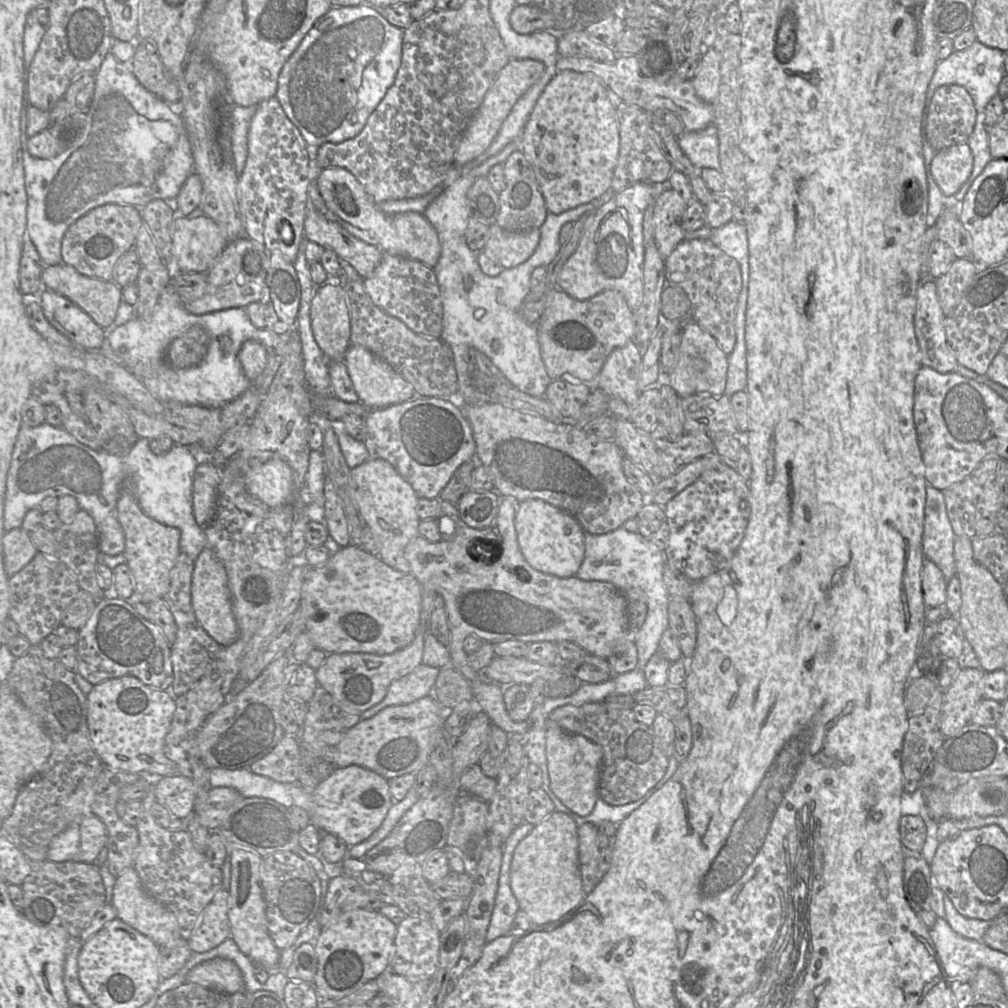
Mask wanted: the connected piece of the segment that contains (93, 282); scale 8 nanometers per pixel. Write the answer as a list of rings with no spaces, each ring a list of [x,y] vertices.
[[[64,263],[44,267],[42,272],[43,289],[52,290],[75,303],[103,329],[110,327],[122,301],[122,288],[114,281],[105,281],[79,273]]]

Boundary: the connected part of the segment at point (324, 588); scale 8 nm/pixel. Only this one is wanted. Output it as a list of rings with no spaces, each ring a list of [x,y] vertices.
[[[347,545],[341,547],[337,552],[332,553],[331,557],[324,565],[312,567],[309,570],[302,586],[300,609],[305,617],[305,631],[310,634],[316,648],[328,654],[358,652],[386,655],[406,647],[413,640],[420,622],[421,602],[422,586],[413,574],[403,573],[393,569],[384,563],[379,556],[366,552],[362,547]]]

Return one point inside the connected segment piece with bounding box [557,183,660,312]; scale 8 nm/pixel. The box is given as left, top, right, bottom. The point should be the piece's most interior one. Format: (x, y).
(610, 255)

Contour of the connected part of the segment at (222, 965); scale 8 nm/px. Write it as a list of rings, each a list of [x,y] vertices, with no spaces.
[[[220,957],[194,966],[188,971],[186,982],[199,984],[224,994],[244,992],[244,980],[240,968],[234,961]]]

